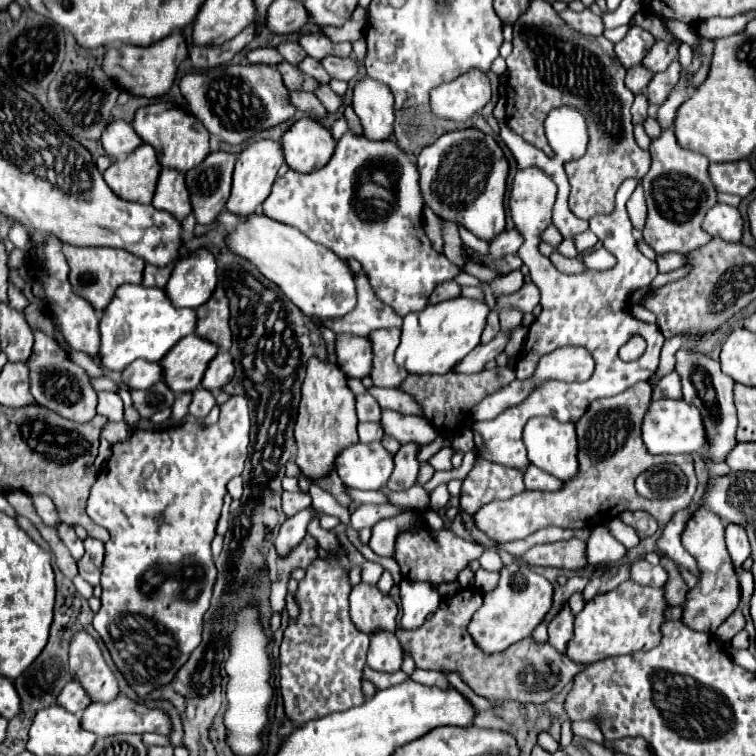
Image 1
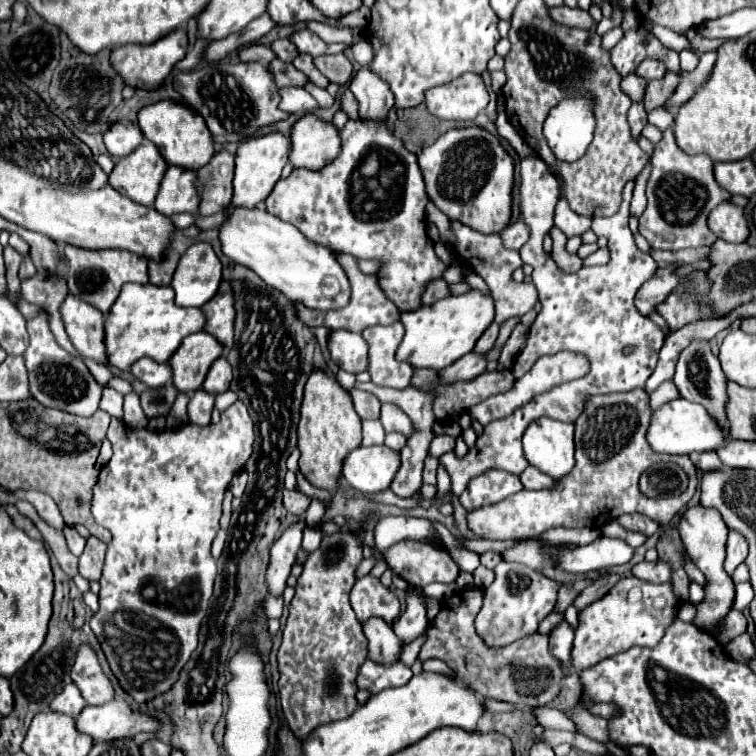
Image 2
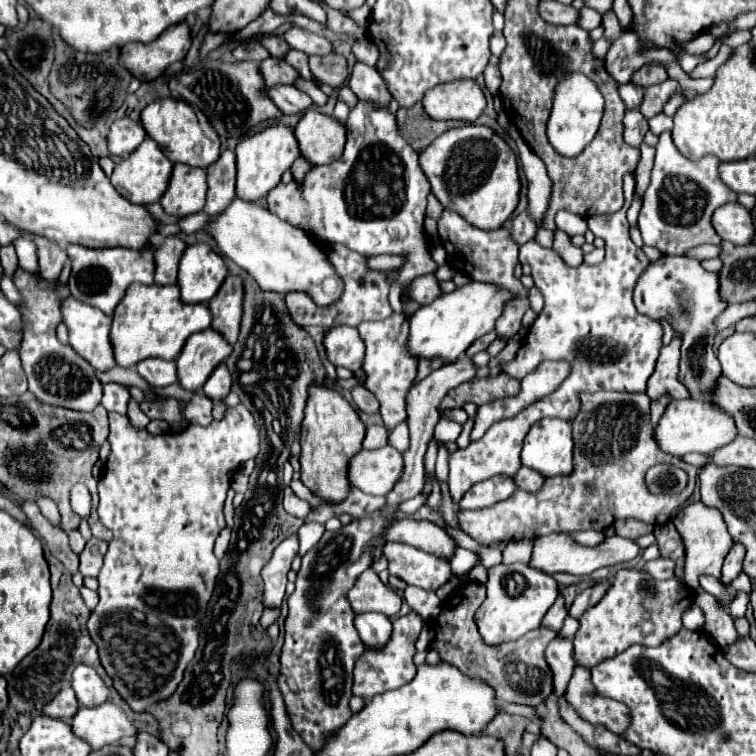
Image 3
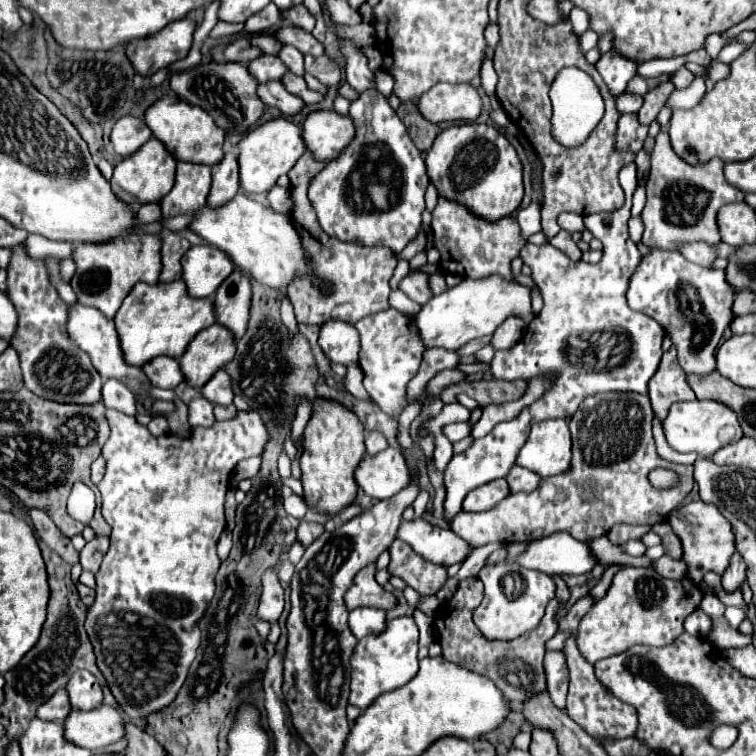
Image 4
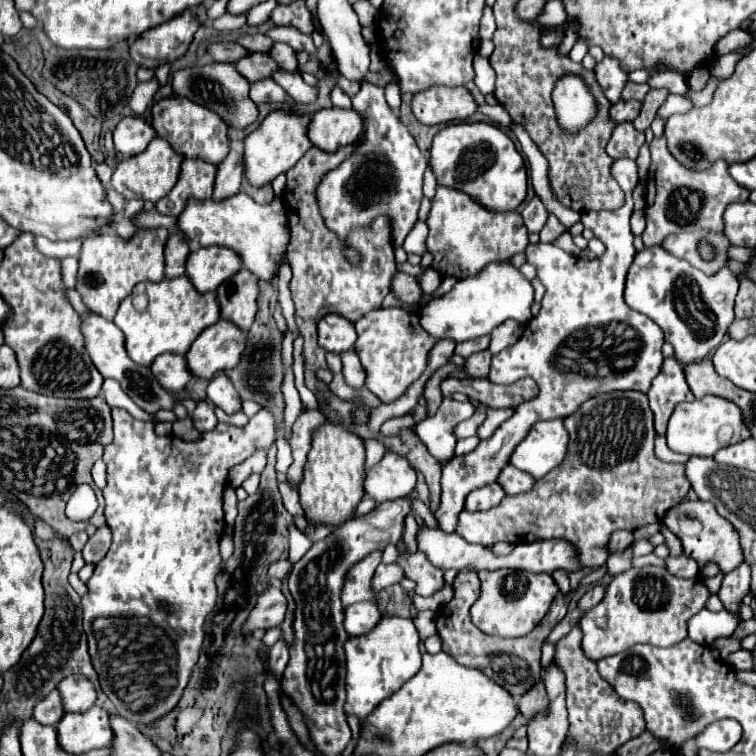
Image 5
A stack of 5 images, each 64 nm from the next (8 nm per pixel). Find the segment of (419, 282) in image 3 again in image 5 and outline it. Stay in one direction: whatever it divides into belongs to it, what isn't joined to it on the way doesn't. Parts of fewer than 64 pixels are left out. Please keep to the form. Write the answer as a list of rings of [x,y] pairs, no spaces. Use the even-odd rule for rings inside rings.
[[[396,272],[394,278],[392,278],[392,290],[390,290],[400,302],[404,304],[418,304],[420,302],[420,296],[422,296],[422,290],[416,282],[414,276],[408,276],[404,272]]]

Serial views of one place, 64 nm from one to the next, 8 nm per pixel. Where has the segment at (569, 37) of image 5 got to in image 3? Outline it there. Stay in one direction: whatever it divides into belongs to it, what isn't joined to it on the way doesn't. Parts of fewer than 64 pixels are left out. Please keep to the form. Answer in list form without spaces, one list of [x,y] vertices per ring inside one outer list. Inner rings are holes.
[[[584,7],[579,10],[579,13],[580,18],[577,24],[588,31],[593,30],[602,23],[602,16],[591,8]]]

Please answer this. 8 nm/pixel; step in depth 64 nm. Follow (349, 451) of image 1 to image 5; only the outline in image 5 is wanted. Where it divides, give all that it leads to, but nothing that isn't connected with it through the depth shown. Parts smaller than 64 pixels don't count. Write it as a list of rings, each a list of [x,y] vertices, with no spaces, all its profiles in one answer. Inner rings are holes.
[[[386,452],[376,466],[366,470],[364,488],[376,502],[406,498],[416,488],[416,472],[406,458]]]

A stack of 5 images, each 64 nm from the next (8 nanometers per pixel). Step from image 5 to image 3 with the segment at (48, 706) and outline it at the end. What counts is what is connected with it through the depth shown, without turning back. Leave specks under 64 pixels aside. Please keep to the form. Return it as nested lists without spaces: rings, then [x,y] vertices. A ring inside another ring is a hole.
[[[68,686],[64,690],[60,690],[56,694],[56,698],[52,702],[48,702],[48,706],[44,706],[42,714],[44,716],[52,716],[52,718],[60,718],[64,722],[70,722],[70,718],[78,712],[78,700],[74,696],[74,690]]]

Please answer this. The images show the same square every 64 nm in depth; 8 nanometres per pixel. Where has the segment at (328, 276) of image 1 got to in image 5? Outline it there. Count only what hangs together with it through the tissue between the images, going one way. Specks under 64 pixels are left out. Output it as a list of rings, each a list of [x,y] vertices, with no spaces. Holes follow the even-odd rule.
[[[238,192],[226,200],[194,200],[190,198],[178,216],[178,228],[188,240],[200,246],[226,246],[242,256],[244,268],[256,274],[260,280],[270,282],[278,274],[280,258],[286,254],[290,242],[290,230],[286,222],[286,212],[280,198],[270,204],[256,204],[248,194]]]

